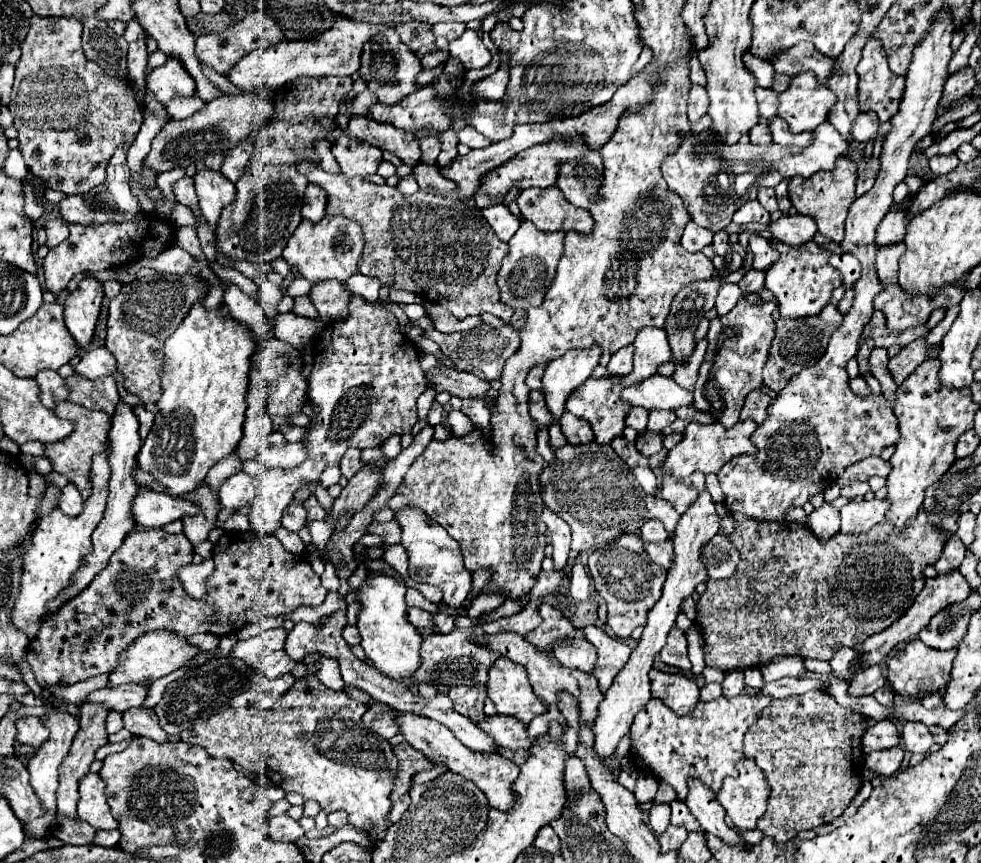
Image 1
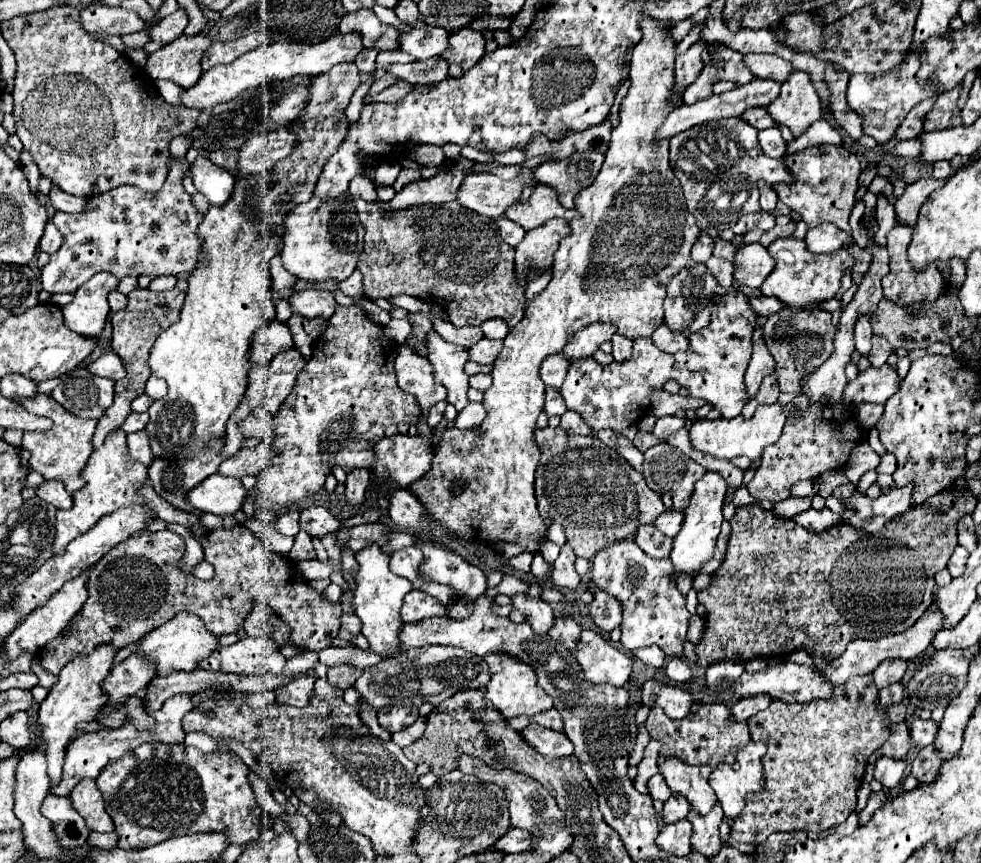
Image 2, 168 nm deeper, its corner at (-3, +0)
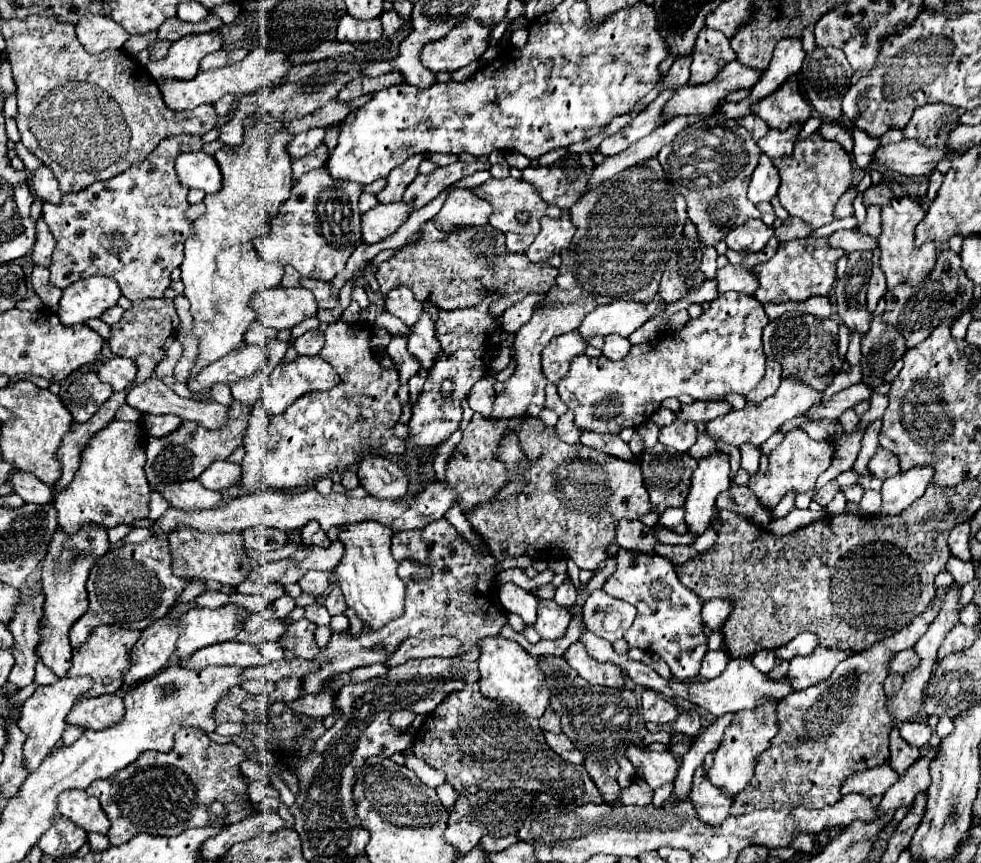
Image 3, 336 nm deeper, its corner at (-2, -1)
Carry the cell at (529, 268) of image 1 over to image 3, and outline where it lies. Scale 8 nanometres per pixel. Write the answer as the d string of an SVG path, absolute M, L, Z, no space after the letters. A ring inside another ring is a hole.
M561 211L559 219L543 217L541 219L541 231L535 237L533 245L525 251L525 255L531 261L547 261L551 255L561 253L561 249L567 249L577 227L571 223L569 211Z

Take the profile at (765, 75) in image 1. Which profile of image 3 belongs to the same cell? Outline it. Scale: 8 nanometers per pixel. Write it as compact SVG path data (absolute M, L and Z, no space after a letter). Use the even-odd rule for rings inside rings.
M701 29L693 47L689 85L709 83L729 61L737 59L727 37L715 29Z

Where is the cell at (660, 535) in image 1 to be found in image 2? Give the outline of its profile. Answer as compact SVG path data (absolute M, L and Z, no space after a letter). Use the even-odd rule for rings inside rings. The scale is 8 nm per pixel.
M666 510L666 512L662 512L662 514L656 518L654 526L656 526L660 532L664 532L666 536L676 536L678 530L680 530L682 520L684 520L684 512Z

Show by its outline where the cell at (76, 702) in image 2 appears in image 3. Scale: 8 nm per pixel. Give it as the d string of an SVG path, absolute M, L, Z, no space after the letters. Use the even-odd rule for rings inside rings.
M103 625L103 627L93 629L93 633L85 641L85 645L73 649L73 667L69 669L67 675L69 677L89 675L95 681L91 691L85 693L83 697L115 693L121 687L121 673L125 673L125 669L129 669L129 653L133 651L139 635L141 633L133 631L133 629L121 629L117 625Z

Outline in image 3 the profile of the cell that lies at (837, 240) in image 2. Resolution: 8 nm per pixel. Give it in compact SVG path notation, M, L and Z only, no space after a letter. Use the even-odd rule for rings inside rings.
M857 229L851 231L837 231L829 237L831 247L841 247L845 253L853 251L875 251L877 249L877 239L859 233Z

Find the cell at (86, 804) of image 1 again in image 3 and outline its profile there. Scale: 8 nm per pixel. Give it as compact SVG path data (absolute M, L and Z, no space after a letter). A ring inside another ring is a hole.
M69 789L65 793L61 793L61 797L57 797L57 809L63 817L71 819L77 827L101 835L107 835L109 831L109 819L103 813L97 797L87 795L85 791L79 789Z

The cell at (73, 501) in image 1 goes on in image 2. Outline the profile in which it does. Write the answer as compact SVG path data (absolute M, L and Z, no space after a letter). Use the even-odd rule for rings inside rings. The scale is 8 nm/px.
M54 480L44 482L44 484L36 490L36 494L38 494L40 500L56 506L58 510L68 510L68 508L72 508L72 494L66 490L64 484L58 484L58 482L54 482Z

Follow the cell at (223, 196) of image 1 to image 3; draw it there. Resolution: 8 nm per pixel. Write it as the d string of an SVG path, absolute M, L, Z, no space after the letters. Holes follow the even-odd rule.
M181 153L175 161L179 181L189 189L201 189L205 193L217 193L221 189L221 171L217 161L203 153Z

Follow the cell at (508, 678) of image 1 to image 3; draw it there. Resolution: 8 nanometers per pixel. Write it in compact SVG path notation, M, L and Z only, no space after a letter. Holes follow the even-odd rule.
M485 637L479 643L481 657L479 657L479 687L481 693L489 699L497 699L503 703L517 703L521 713L529 717L541 717L549 707L551 691L545 683L545 673L539 669L537 659L531 657L517 641L505 637Z

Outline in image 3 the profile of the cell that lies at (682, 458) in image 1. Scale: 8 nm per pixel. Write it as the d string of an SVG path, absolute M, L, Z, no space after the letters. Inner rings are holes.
M793 377L781 379L781 385L775 395L767 397L761 403L747 403L741 411L731 411L725 417L717 417L707 423L707 433L711 437L717 437L729 445L743 445L743 443L753 443L755 447L761 447L777 429L783 425L783 421L793 419L799 413L805 413L811 405L815 405L821 399L819 391L811 389L809 385L803 385L801 381L795 381Z

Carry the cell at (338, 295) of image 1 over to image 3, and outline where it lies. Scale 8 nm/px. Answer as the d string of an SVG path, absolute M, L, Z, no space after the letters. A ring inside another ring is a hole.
M275 287L255 293L251 297L251 307L259 323L281 331L281 329L293 329L301 321L315 317L319 305L309 289Z

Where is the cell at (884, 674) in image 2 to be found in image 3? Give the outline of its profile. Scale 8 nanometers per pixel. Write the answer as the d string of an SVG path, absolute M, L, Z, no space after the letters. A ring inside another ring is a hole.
M907 649L907 651L899 651L893 661L891 661L891 671L895 673L909 673L909 669L915 669L919 665L919 659L917 659L917 653L913 649Z

